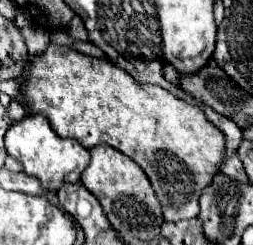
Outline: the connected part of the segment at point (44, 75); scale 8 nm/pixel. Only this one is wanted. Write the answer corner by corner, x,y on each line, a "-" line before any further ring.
48,45
46,53
32,57
22,79
24,83
20,103
28,113
42,113
48,117
52,129
60,137
76,139
86,149
106,143
136,161
148,175
166,221
194,219
198,215
198,197
202,189
212,181
214,173
220,169
220,161
226,157
226,145
224,133
220,133
220,129
216,129
196,105
174,97
158,85
146,85
132,79
124,69
110,61
94,59
58,45

